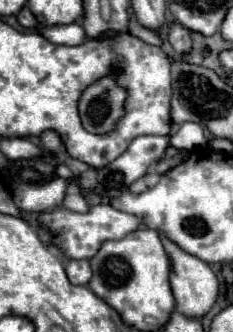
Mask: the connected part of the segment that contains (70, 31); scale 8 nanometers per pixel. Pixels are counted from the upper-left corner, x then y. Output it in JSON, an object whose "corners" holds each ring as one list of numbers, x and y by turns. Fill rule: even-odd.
{"corners":[[78,22,74,24,66,24,66,26,52,26,52,28,46,28,42,32,52,44,64,44,64,46,78,46,78,44,84,44,86,36,84,36,84,30]]}

